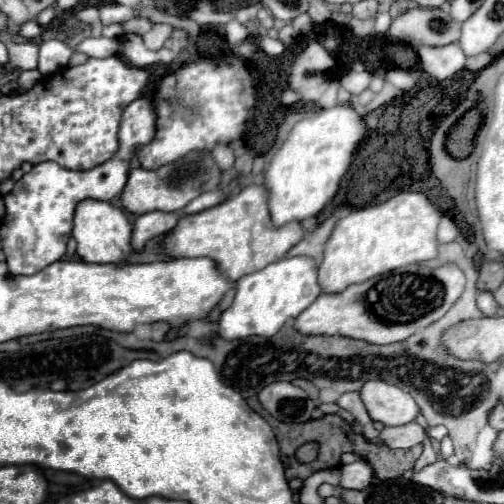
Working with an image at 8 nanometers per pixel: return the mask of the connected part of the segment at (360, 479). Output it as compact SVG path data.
M359 460L347 466L341 466L341 488L363 490L373 480L373 466L367 460Z

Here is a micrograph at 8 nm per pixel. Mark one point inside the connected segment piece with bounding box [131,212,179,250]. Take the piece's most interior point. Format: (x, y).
(152, 224)

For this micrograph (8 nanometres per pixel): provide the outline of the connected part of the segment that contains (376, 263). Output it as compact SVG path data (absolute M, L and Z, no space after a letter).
M405 190L377 206L346 207L340 211L339 224L327 240L323 262L319 264L319 284L323 292L343 292L351 284L391 272L395 268L437 258L439 208L423 194Z

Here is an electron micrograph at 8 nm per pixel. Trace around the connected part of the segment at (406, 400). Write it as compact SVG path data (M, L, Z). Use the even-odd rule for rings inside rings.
M369 380L359 390L361 400L373 420L385 426L401 426L413 422L419 414L419 406L407 392L387 384L385 380Z

